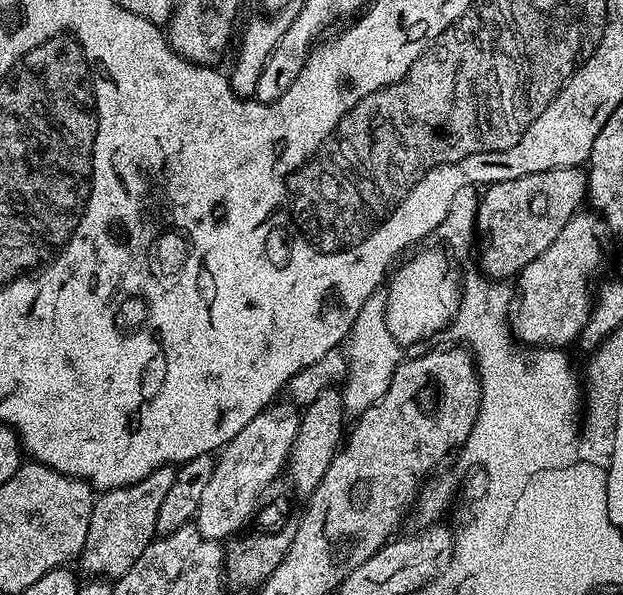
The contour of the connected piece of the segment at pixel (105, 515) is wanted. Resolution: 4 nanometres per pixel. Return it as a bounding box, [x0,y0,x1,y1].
[79,466,175,578]

